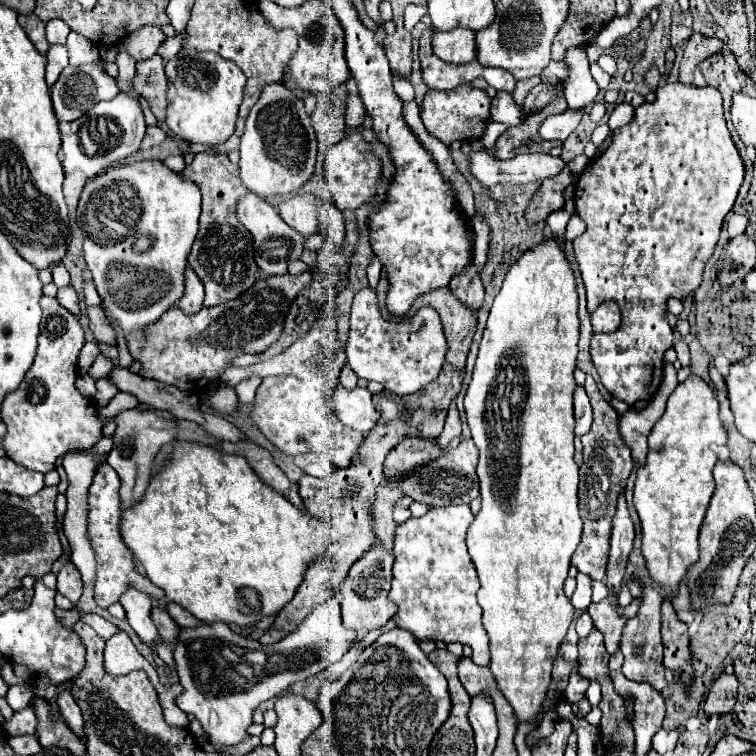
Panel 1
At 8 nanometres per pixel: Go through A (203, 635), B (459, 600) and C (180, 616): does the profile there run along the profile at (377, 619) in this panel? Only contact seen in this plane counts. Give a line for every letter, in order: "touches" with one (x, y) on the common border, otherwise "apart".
A: touches (341, 618)
B: touches (390, 586)
C: apart

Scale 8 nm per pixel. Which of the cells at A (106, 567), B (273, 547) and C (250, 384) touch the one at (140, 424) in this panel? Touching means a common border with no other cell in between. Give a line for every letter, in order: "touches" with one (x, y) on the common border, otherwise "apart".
A: touches (119, 481)
B: touches (144, 493)
C: apart

